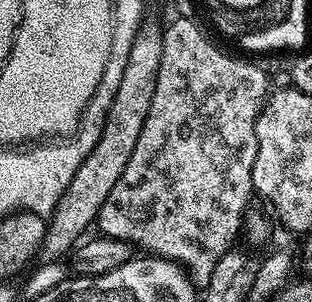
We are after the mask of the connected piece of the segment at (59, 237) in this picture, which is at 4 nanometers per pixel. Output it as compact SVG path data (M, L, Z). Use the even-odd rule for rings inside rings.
M156 34L149 39L144 38L137 38L136 44L130 49L130 61L122 73L118 93L114 93L114 101L110 101L110 113L106 113L106 125L102 129L102 137L98 137L98 145L94 145L94 149L90 149L90 157L78 165L78 173L74 173L70 185L66 185L66 193L58 197L58 205L47 216L44 240L38 252L40 263L61 262L89 234L88 226L91 223L93 226L99 220L102 205L106 197L110 197L110 189L118 185L122 169L126 169L130 156L134 154L134 145L138 145L142 125L146 125L146 113L150 113L150 101L154 101L158 65L162 65L161 36Z

